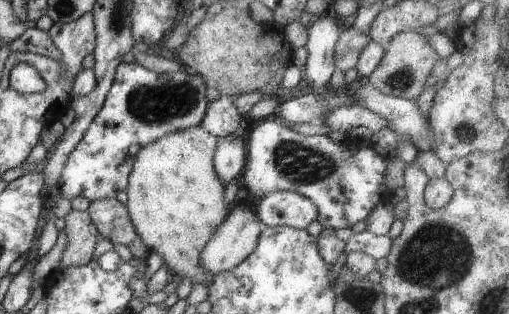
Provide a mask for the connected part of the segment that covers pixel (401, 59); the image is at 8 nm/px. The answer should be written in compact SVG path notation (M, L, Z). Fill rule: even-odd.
M414 31L399 32L388 41L383 56L365 80L383 95L415 101L430 76L431 68L439 60L437 52L427 44L427 37Z

